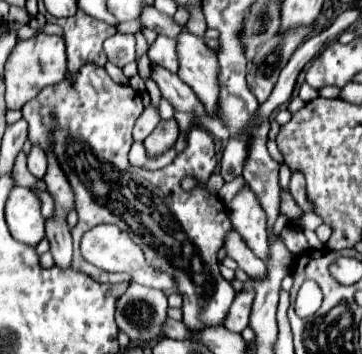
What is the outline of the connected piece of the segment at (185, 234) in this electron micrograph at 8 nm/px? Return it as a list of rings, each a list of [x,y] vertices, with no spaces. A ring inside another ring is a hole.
[[[83,66],[75,82],[67,78],[59,86],[43,88],[23,106],[23,118],[29,124],[29,140],[47,148],[49,136],[53,136],[55,154],[75,190],[79,222],[71,230],[75,252],[71,268],[87,276],[91,274],[91,278],[99,282],[125,280],[83,262],[79,254],[79,240],[87,230],[103,222],[115,224],[127,230],[135,244],[141,244],[151,266],[167,270],[167,274],[175,278],[177,290],[183,296],[183,324],[191,332],[223,326],[237,292],[231,282],[221,276],[217,262],[217,250],[223,246],[225,232],[231,230],[227,206],[217,194],[205,188],[219,164],[213,150],[213,136],[199,128],[190,129],[195,114],[175,111],[180,132],[189,130],[187,150],[177,154],[169,168],[143,172],[133,168],[127,160],[127,152],[133,144],[131,130],[141,112],[141,96],[133,88],[117,86],[105,68],[97,66]],[[185,176],[197,178],[197,186],[183,190],[181,180]]]

